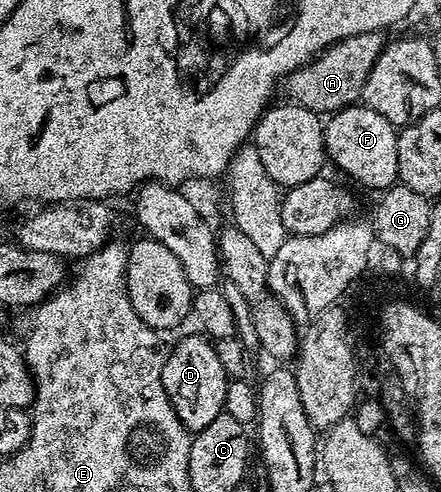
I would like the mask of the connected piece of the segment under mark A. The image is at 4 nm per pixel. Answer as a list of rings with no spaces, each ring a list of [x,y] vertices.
[[[382,30],[362,32],[346,40],[336,42],[331,48],[319,55],[311,64],[301,66],[295,74],[288,75],[286,87],[295,105],[313,110],[321,116],[331,116],[338,110],[357,105],[361,101],[366,80],[386,45],[386,34]]]

